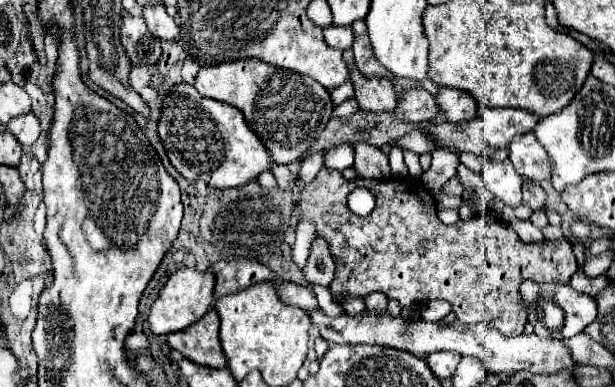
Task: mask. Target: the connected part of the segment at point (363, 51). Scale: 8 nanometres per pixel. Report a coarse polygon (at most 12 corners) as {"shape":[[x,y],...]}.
{"shape":[[365,20],[353,22],[357,70],[395,80],[373,56]]}

